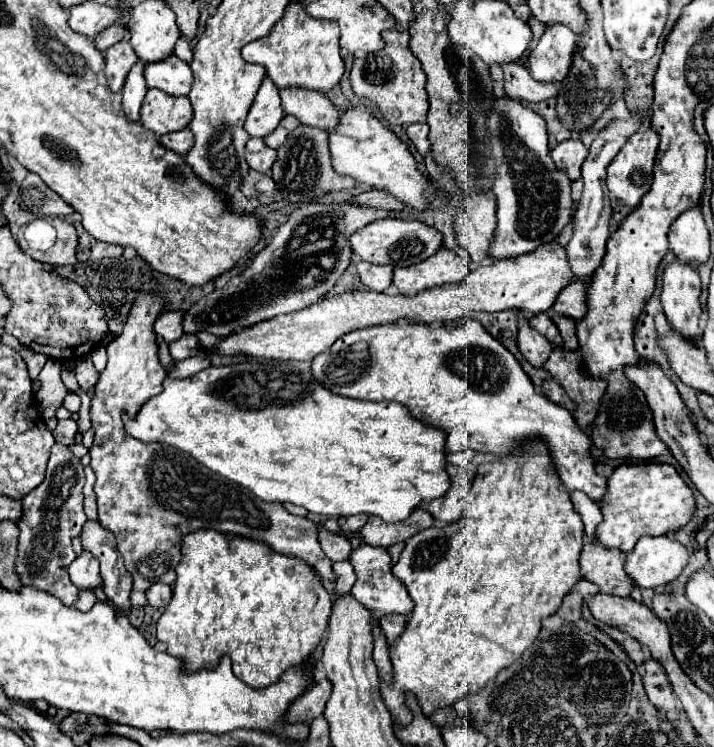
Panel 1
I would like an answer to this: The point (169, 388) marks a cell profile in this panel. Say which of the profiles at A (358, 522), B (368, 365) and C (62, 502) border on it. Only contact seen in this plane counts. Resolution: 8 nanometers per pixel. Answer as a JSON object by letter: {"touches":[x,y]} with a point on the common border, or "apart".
{"A":{"touches":[354,514]},"B":{"touches":[381,400]},"C":"apart"}

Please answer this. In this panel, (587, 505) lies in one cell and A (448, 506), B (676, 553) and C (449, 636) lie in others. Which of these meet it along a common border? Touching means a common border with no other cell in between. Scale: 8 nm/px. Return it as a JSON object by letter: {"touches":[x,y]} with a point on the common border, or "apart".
{"A":"apart","B":"apart","C":{"touches":[576,511]}}

